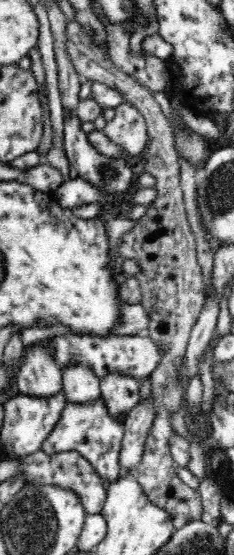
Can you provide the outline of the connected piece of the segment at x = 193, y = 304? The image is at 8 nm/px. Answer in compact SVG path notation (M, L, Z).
M67 20L63 45L69 60L81 77L108 85L120 92L124 103L139 111L148 127L148 149L146 154L142 155L147 158L147 163L143 168L156 178L154 188L157 190L157 198L149 206L147 214L137 220L137 225L121 236L117 250L123 260L133 258L139 263L142 271L135 277L142 288L142 305L149 310L151 316L149 337L161 351L161 360L149 375L155 418L145 438L141 462L136 470L136 481L143 487L149 503L165 509L171 515L171 520L181 514L185 516L185 524L207 520L201 505L199 489L191 489L181 481L178 466L171 454L171 439L176 433L172 425L172 416L185 411L185 395L192 379L188 374L182 378L184 356L191 340L193 325L198 319L206 296L206 284L195 251L196 234L187 217L183 192L179 185L180 167L174 132L150 89L115 68L110 60L106 60L104 52L99 47L91 47L87 33L79 23Z

